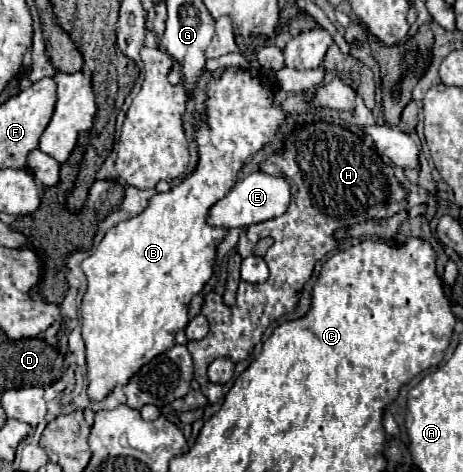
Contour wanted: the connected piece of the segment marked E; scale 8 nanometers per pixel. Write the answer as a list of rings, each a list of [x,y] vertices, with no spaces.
[[[252,172],[242,178],[216,206],[212,206],[208,222],[222,228],[246,228],[258,222],[266,222],[282,216],[290,206],[290,184],[282,176],[270,176],[266,172]]]

